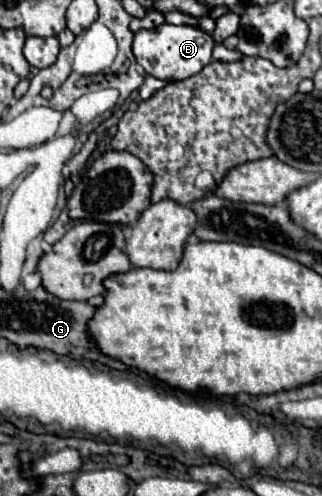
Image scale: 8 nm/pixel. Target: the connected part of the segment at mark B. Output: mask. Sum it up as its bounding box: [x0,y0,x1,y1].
[134,23,214,81]

